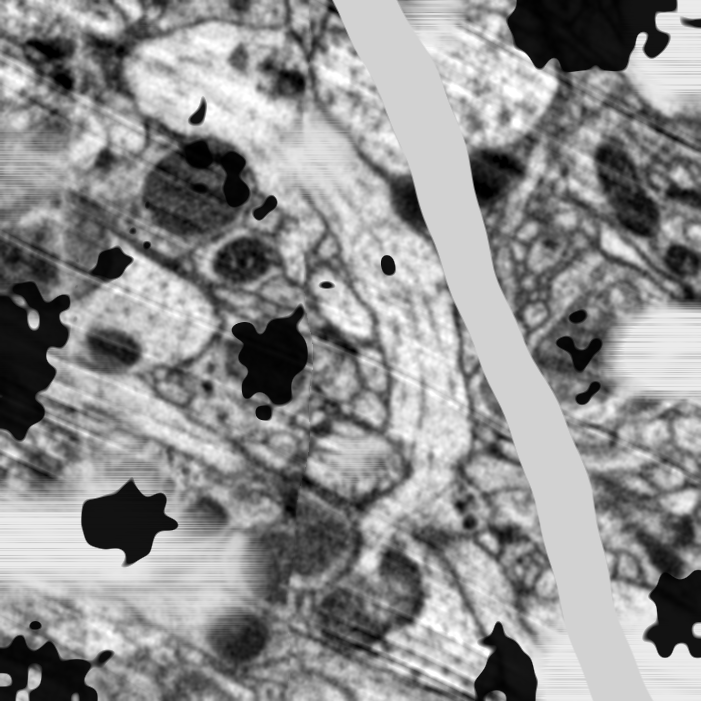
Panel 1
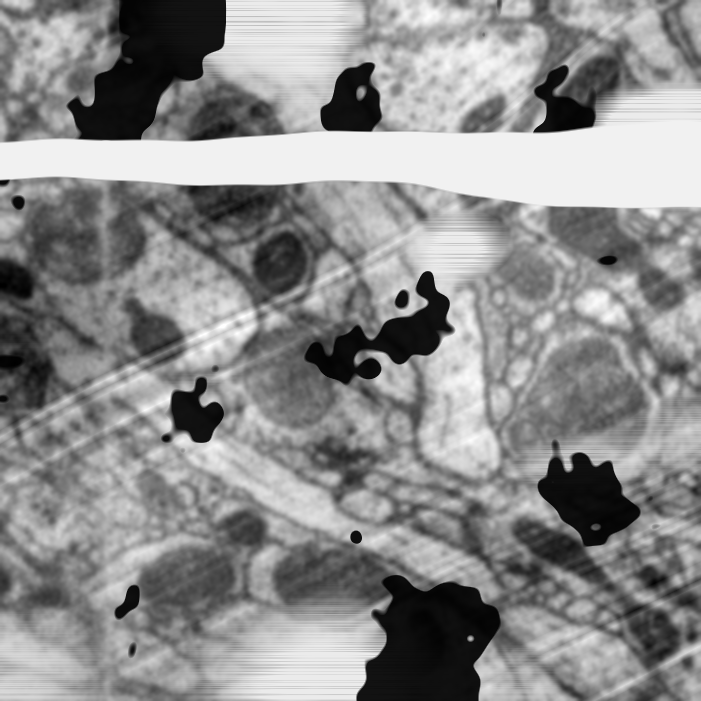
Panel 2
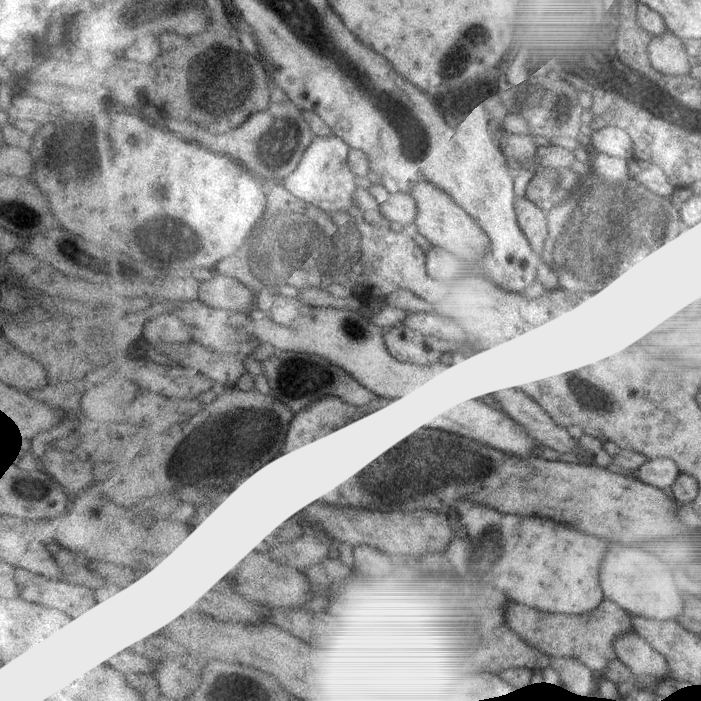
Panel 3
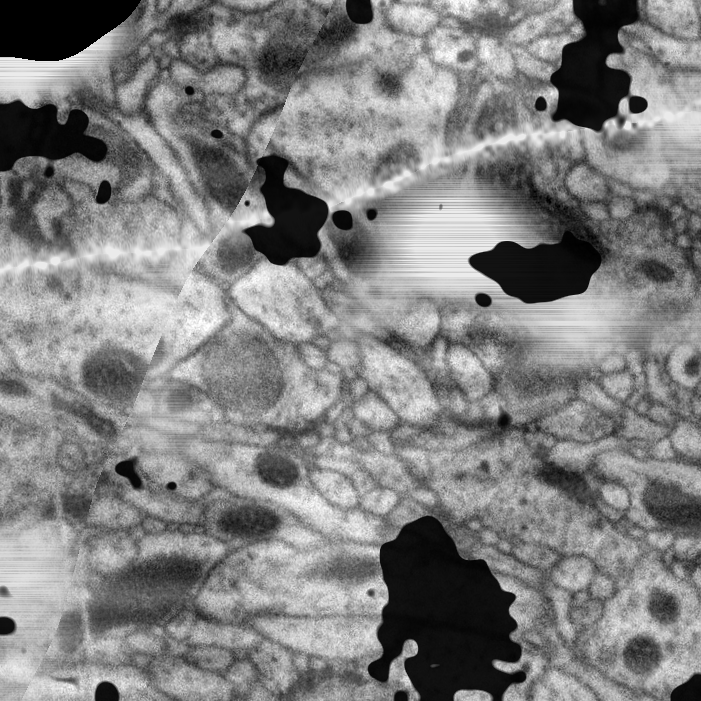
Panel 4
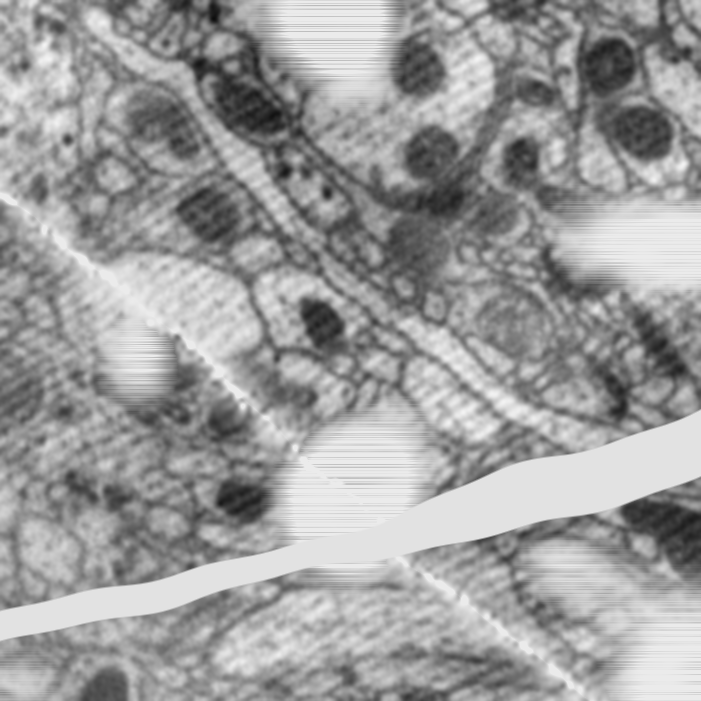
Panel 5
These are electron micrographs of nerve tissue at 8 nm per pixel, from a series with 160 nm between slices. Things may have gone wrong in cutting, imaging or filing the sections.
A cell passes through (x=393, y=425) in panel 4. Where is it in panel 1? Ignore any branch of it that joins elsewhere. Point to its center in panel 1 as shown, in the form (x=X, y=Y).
(x=375, y=374)

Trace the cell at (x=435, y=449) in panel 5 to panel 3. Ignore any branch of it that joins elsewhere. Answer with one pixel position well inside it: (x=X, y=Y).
(x=428, y=324)

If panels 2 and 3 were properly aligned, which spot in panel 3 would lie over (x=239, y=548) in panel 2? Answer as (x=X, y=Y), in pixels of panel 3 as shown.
(x=282, y=400)

